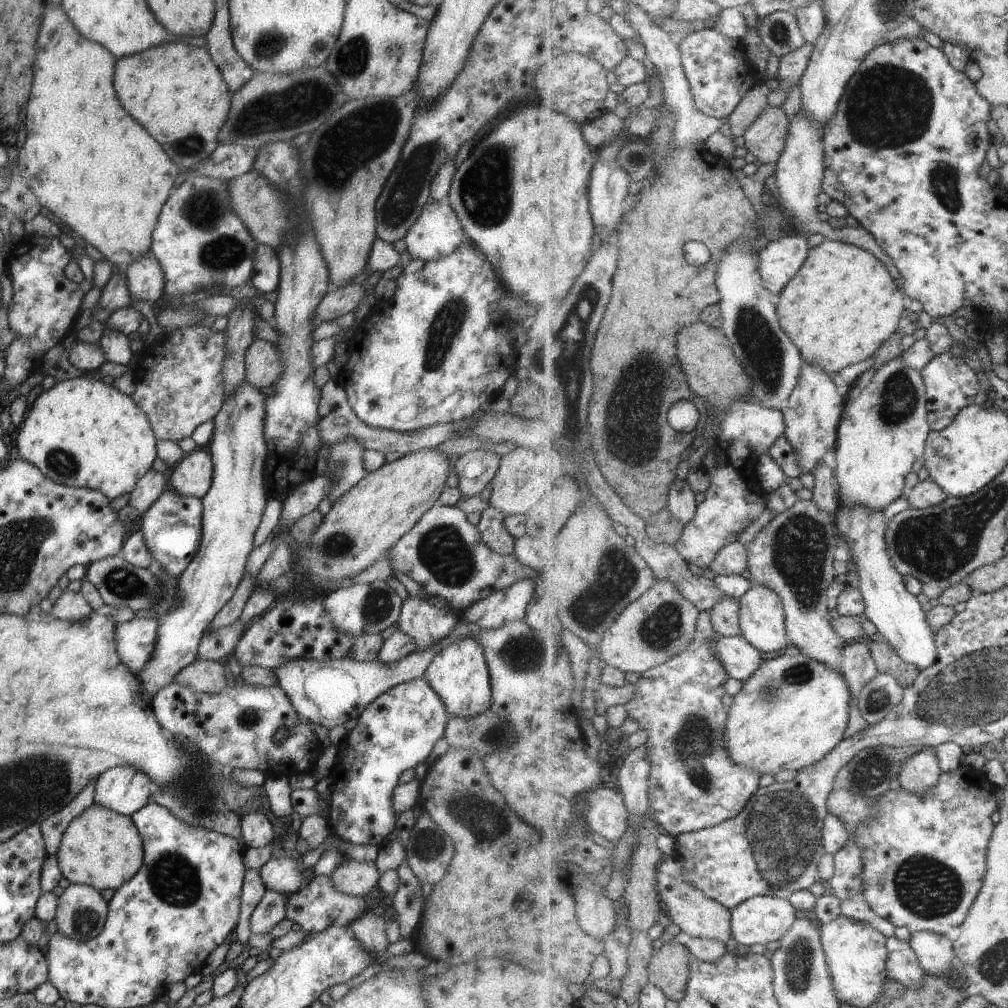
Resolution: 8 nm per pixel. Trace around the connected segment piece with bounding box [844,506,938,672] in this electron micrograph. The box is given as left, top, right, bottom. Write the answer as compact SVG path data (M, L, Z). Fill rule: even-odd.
M844 506L849 515L849 529L844 533L850 547L852 558L859 576L859 590L866 605L865 617L869 618L885 642L897 650L897 654L923 672L938 661L935 630L931 628L927 613L921 608L919 600L911 594L903 581L904 576L893 566L887 554L885 532L891 519L883 510L871 510L867 506Z

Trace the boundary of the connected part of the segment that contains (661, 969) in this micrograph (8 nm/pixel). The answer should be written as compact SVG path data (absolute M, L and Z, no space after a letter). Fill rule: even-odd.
M673 939L653 958L652 982L677 1004L687 997L688 982L691 978L691 958L687 946Z

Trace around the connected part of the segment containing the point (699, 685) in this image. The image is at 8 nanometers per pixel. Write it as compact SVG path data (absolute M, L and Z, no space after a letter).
M704 611L699 616L693 644L681 654L673 656L669 662L641 673L641 680L633 684L637 686L633 700L624 706L627 715L649 734L645 746L651 762L650 813L653 813L664 833L673 838L713 828L717 824L737 818L761 787L762 775L743 766L737 766L737 762L731 760L731 754L727 752L726 734L729 718L728 708L723 706L723 695L726 694L727 680L730 677L719 654L715 652L717 636L719 634L715 630L711 614Z

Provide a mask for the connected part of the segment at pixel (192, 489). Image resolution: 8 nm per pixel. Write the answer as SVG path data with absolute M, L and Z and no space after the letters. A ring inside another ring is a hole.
M193 450L185 454L173 468L169 484L181 494L201 499L211 486L211 476L213 476L213 462L209 453Z

